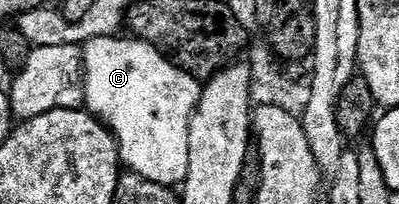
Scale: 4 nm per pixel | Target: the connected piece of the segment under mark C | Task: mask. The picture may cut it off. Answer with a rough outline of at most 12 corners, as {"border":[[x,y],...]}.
{"border":[[134,36],[82,47],[86,109],[120,163],[189,172],[200,79]]}

